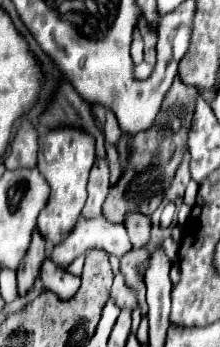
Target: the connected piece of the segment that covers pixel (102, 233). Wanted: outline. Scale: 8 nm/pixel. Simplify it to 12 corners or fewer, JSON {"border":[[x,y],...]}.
{"border":[[80,219],[50,259],[66,269],[92,249],[122,257],[132,249],[124,225]]}

